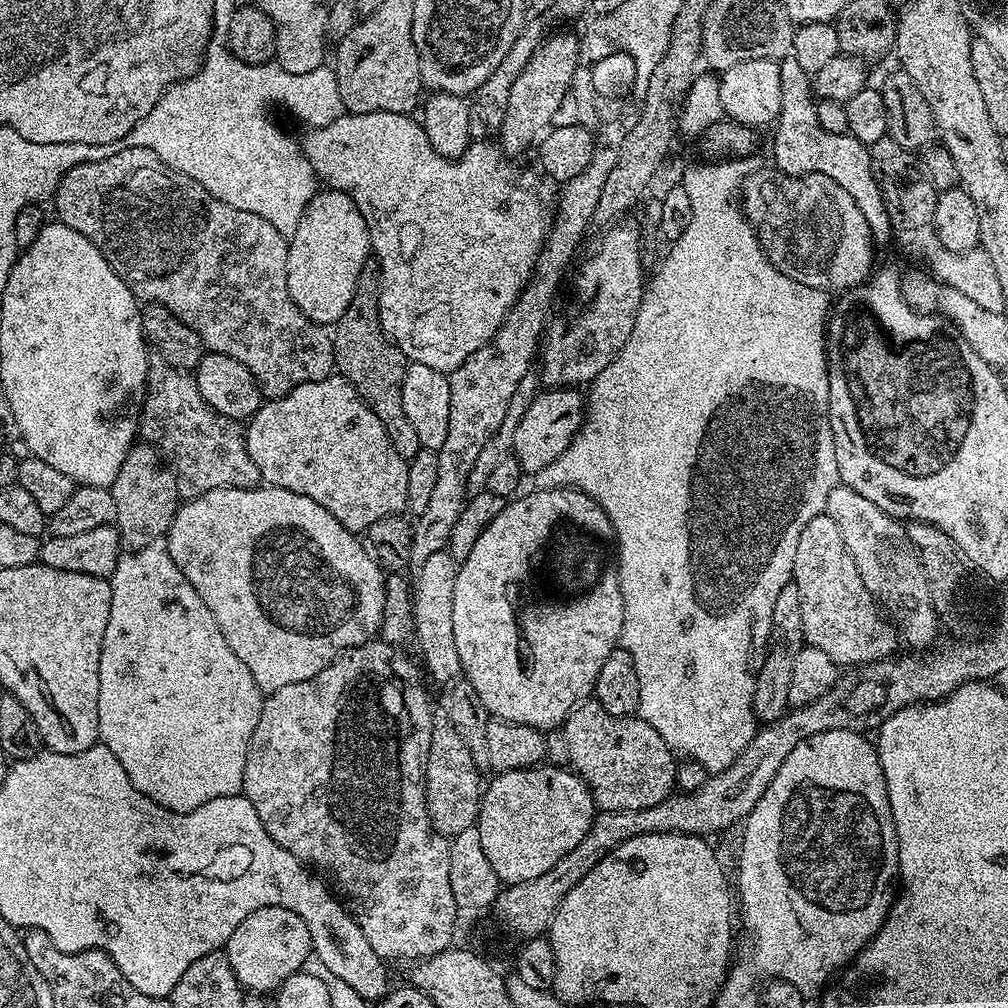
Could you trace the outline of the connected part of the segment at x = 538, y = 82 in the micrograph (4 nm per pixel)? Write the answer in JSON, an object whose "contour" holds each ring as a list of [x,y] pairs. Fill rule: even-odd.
{"contour":[[[556,32],[545,35],[544,40],[534,50],[526,70],[518,74],[514,86],[510,86],[510,102],[502,118],[498,133],[498,146],[509,158],[520,158],[523,152],[537,147],[540,141],[552,131],[557,123],[556,115],[569,99],[572,90],[572,79],[578,70],[580,61],[580,36],[572,32]]]}

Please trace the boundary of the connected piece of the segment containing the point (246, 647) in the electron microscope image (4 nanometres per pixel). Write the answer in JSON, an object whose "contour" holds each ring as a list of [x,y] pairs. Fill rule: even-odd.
{"contour":[[[257,486],[255,488],[215,488],[193,500],[184,500],[177,508],[172,524],[168,528],[166,543],[170,558],[182,570],[186,582],[198,590],[198,598],[210,606],[210,614],[214,614],[214,622],[218,622],[218,630],[222,630],[222,638],[230,645],[230,650],[242,658],[246,670],[254,674],[254,682],[258,682],[260,691],[271,694],[282,690],[282,686],[294,686],[307,680],[313,680],[326,665],[331,664],[340,653],[347,648],[356,648],[359,644],[367,644],[380,631],[382,614],[384,613],[384,581],[385,569],[376,563],[371,551],[362,543],[361,537],[350,531],[326,506],[318,506],[314,498],[306,498],[302,494],[294,494],[290,490]]]}

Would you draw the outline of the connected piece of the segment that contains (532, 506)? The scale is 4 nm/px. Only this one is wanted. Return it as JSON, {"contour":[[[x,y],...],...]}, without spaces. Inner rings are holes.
{"contour":[[[542,488],[532,490],[529,496],[521,495],[519,498],[513,499],[511,502],[505,503],[502,514],[498,514],[498,518],[494,518],[494,522],[490,522],[490,526],[486,526],[486,530],[482,530],[482,534],[478,534],[478,542],[474,542],[474,550],[470,550],[470,555],[465,560],[459,561],[456,569],[456,577],[454,578],[454,642],[458,645],[458,658],[463,675],[474,686],[474,690],[478,690],[478,698],[482,698],[482,702],[486,706],[489,717],[497,720],[509,720],[515,724],[522,726],[530,726],[541,730],[559,729],[567,720],[578,704],[584,703],[593,695],[596,679],[598,678],[598,670],[602,670],[602,662],[606,662],[606,658],[610,658],[610,654],[620,644],[620,635],[622,634],[622,626],[624,625],[624,595],[620,592],[620,574],[618,571],[617,561],[614,559],[614,545],[616,543],[616,531],[612,528],[610,518],[606,514],[606,510],[602,510],[602,506],[598,506],[598,502],[594,502],[594,498],[590,498],[586,493],[580,492],[577,488]],[[562,520],[566,520],[568,526],[568,550],[564,554],[564,562],[560,566],[560,570],[580,570],[578,578],[576,572],[572,574],[572,580],[556,580],[558,588],[562,586],[562,598],[564,600],[548,600],[548,598],[540,598],[540,604],[534,604],[534,614],[518,614],[518,618],[514,618],[512,614],[512,594],[514,588],[520,586],[520,580],[526,572],[526,564],[516,562],[516,538],[524,538],[524,530],[520,530],[520,526],[546,526],[546,530],[552,528],[552,524],[558,524]]]}

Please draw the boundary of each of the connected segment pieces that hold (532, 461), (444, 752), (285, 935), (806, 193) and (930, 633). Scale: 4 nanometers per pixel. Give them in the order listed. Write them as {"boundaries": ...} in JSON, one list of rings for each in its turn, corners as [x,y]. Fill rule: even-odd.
{"boundaries":[[[[566,388],[541,391],[534,402],[530,402],[530,410],[522,414],[522,422],[518,422],[518,431],[514,433],[511,455],[516,457],[525,473],[535,474],[550,466],[572,445],[572,439],[580,431],[586,416],[585,401],[581,397],[580,401],[574,393]]],[[[433,711],[424,789],[428,792],[428,817],[431,818],[436,831],[451,838],[475,825],[476,819],[480,816],[482,795],[480,772],[482,772],[481,765],[474,762],[470,746],[466,746],[462,734],[454,730],[454,722],[450,722],[447,711]]],[[[278,906],[259,908],[254,910],[254,914],[250,914],[250,918],[246,918],[246,922],[242,922],[242,926],[238,926],[238,930],[234,930],[234,934],[230,934],[226,955],[241,988],[252,994],[272,994],[292,975],[301,971],[308,958],[313,955],[310,930],[306,930],[306,922],[302,922],[302,918],[298,918],[298,914],[290,910]]],[[[753,171],[744,179],[742,185],[742,211],[744,219],[747,220],[756,231],[756,237],[760,239],[760,245],[768,261],[770,261],[779,272],[786,274],[786,278],[794,278],[794,282],[802,282],[802,286],[822,288],[825,290],[833,290],[832,288],[847,290],[864,283],[874,271],[874,265],[872,265],[872,244],[874,245],[874,237],[870,226],[866,222],[866,218],[862,214],[862,210],[858,210],[858,202],[854,202],[854,198],[850,198],[850,194],[846,194],[846,190],[842,190],[842,186],[838,186],[838,182],[834,182],[834,178],[823,176],[820,172],[810,172],[806,176],[788,176],[782,171],[772,172]]],[[[837,486],[830,494],[826,514],[838,522],[838,530],[842,530],[842,542],[846,542],[846,550],[850,550],[854,566],[858,566],[862,582],[871,590],[872,599],[895,625],[899,635],[908,640],[934,639],[938,609],[932,603],[932,584],[920,565],[919,556],[905,539],[905,525],[878,510],[878,506],[862,498],[858,490],[843,486]]]]}

